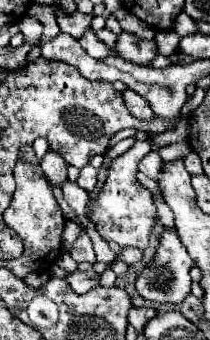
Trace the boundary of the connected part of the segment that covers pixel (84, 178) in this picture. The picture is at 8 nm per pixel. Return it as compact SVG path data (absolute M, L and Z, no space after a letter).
M91 165L83 167L81 173L79 173L79 179L77 179L77 185L81 189L85 189L87 193L91 193L95 189L95 185L97 185L97 169L91 167Z

